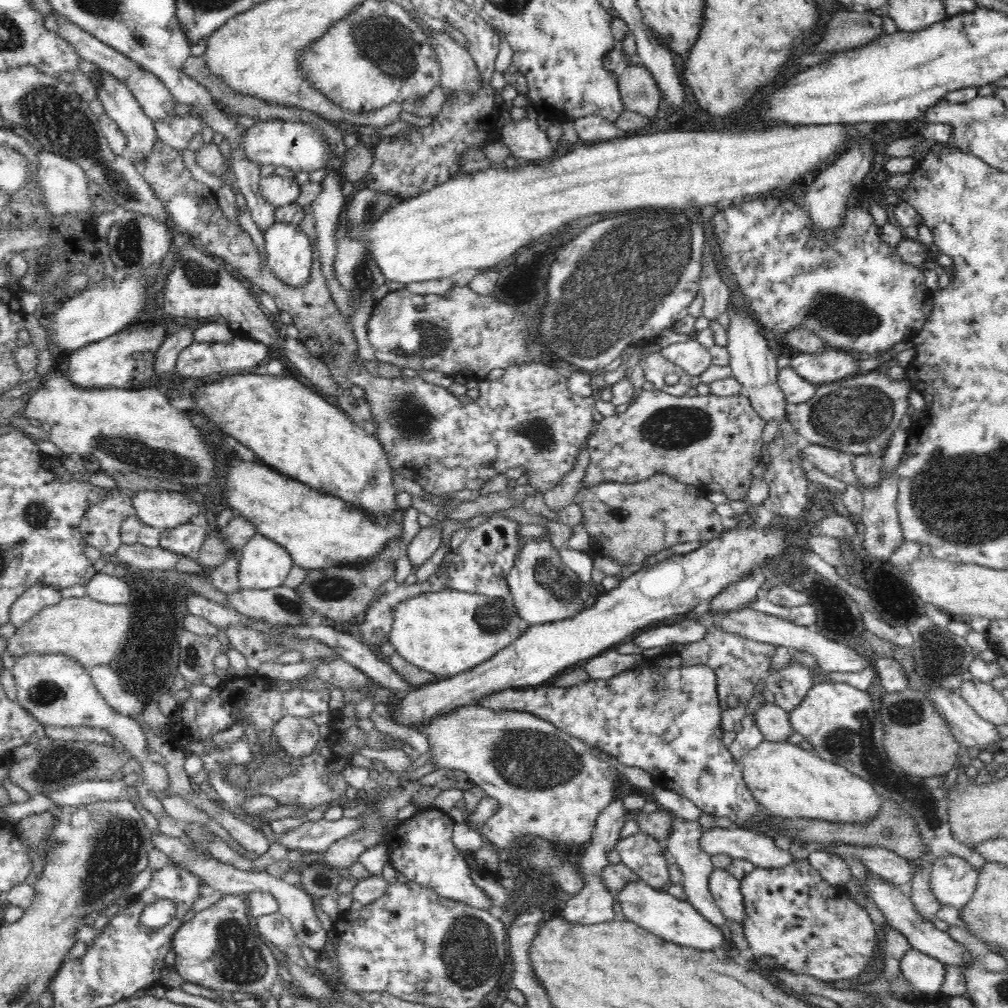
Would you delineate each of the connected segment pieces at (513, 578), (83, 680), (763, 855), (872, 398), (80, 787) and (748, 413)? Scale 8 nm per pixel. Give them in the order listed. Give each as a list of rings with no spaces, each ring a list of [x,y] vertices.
[[[547,527],[546,530],[547,534],[544,539],[527,540],[523,548],[518,552],[516,562],[514,562],[514,566],[512,566],[512,570],[507,576],[507,584],[511,592],[510,596],[513,597],[516,610],[525,626],[556,622],[566,617],[576,616],[578,612],[590,608],[590,604],[594,604],[595,596],[598,596],[594,586],[586,587],[586,583],[582,583],[582,580],[578,579],[578,575],[573,570],[568,569],[562,562],[559,552],[554,549],[554,545],[550,541],[552,535],[550,535]]]
[[[25,654],[10,661],[10,669],[17,688],[17,702],[34,718],[45,726],[91,726],[107,730],[124,745],[125,752],[141,765],[140,782],[149,794],[156,798],[166,798],[170,788],[170,778],[165,766],[151,760],[148,740],[138,721],[119,713],[102,699],[90,674],[76,659],[63,654]]]
[[[736,827],[706,829],[699,840],[701,849],[714,854],[727,854],[730,858],[749,860],[755,867],[780,868],[795,858],[788,850],[774,845],[774,837]]]
[[[888,366],[816,386],[816,394],[802,404],[789,406],[788,422],[791,430],[806,438],[810,445],[821,444],[850,456],[870,455],[876,460],[884,457],[893,433],[901,426],[902,416],[908,414],[911,384],[908,378],[894,380],[888,377]]]
[[[120,779],[77,782],[72,786],[46,794],[56,805],[77,807],[104,800],[128,800],[140,805],[136,786],[126,785]]]
[[[654,389],[643,391],[626,412],[604,417],[596,424],[586,443],[590,451],[590,467],[582,487],[600,483],[640,483],[656,474],[668,474],[691,489],[706,488],[723,492],[728,502],[744,500],[753,481],[752,469],[761,462],[764,447],[762,433],[767,423],[754,411],[748,397],[736,396],[672,396]]]

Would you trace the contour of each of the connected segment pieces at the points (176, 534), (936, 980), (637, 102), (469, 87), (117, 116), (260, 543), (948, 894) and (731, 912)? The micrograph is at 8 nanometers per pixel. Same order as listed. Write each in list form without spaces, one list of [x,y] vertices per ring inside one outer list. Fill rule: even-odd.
[[[192,522],[182,525],[182,527],[177,527],[170,531],[162,531],[159,546],[180,555],[200,551],[207,536],[204,528]]]
[[[913,948],[906,952],[900,972],[916,988],[918,994],[939,993],[944,982],[944,964]]]
[[[641,63],[627,65],[618,74],[618,88],[626,109],[652,118],[658,112],[660,89],[652,73]]]
[[[435,31],[428,38],[440,61],[440,85],[444,92],[477,91],[481,87],[481,76],[467,50],[444,31]]]
[[[89,66],[86,71],[93,81],[97,90],[97,98],[102,102],[105,113],[118,123],[120,130],[125,134],[127,140],[126,156],[135,164],[138,171],[142,171],[145,156],[153,149],[154,143],[158,140],[155,122],[143,111],[125,81],[120,81],[112,74],[107,74],[97,67]]]
[[[256,534],[241,548],[238,582],[241,588],[268,590],[284,585],[294,561],[280,544]]]
[[[960,856],[932,858],[930,885],[941,905],[961,912],[973,898],[979,880],[979,871]]]
[[[714,868],[710,876],[709,888],[716,905],[726,917],[727,924],[737,922],[743,924],[746,908],[741,892],[741,882],[736,880],[727,869]]]

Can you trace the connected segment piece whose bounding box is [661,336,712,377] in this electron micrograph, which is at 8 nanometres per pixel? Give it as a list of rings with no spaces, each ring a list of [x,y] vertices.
[[[694,336],[686,342],[673,343],[661,348],[661,353],[692,377],[704,374],[712,362],[712,355],[708,348],[700,344]]]

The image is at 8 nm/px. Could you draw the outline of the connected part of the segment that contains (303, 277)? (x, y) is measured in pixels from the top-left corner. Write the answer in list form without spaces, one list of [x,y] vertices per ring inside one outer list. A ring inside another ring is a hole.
[[[274,222],[264,234],[267,267],[284,284],[304,286],[314,262],[312,243],[298,225]]]

